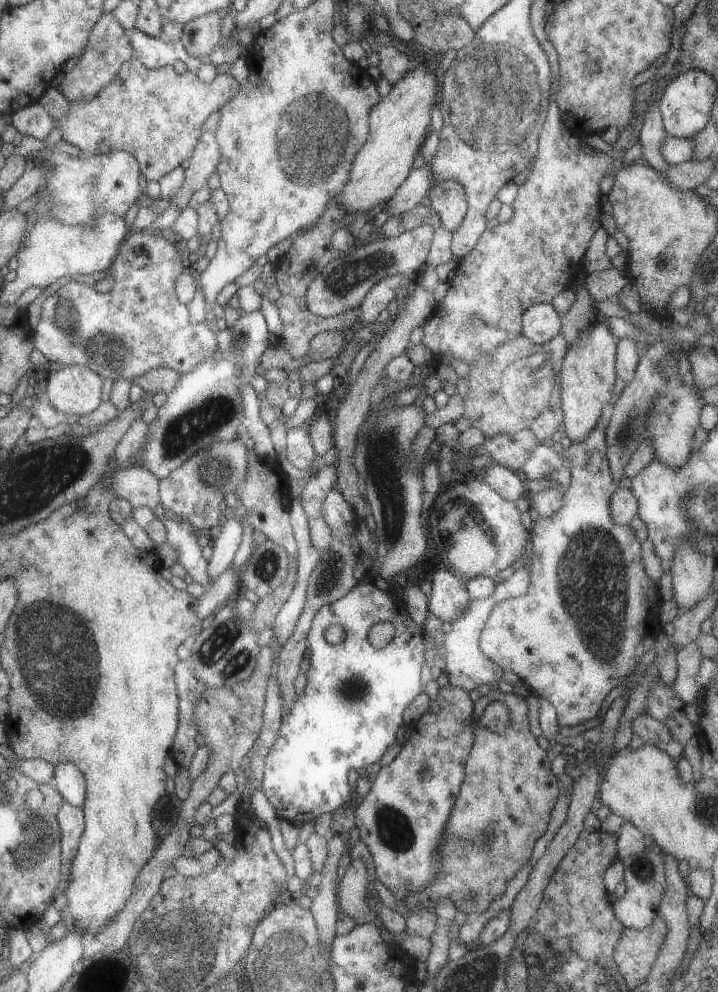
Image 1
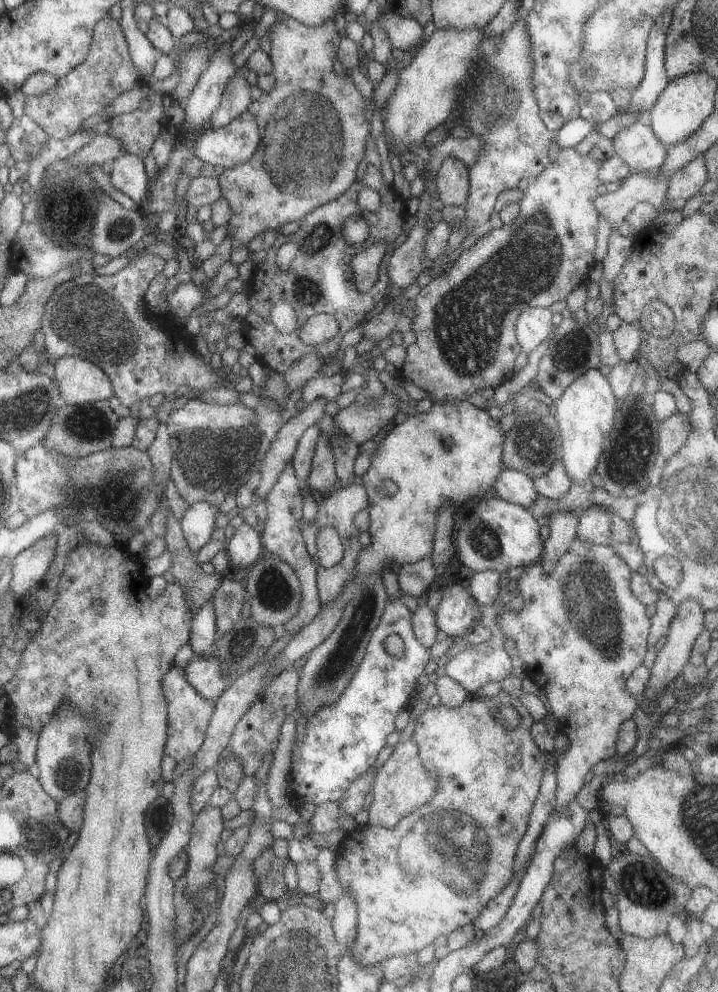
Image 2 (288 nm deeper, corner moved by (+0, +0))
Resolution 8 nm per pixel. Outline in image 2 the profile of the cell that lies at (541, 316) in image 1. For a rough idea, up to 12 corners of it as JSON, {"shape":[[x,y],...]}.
{"shape":[[525,308],[515,338],[529,356],[553,332],[549,308]]}

